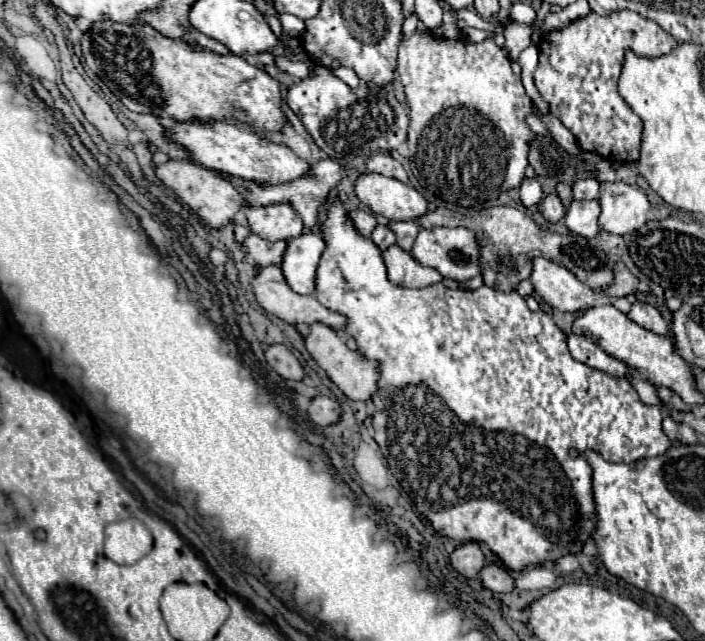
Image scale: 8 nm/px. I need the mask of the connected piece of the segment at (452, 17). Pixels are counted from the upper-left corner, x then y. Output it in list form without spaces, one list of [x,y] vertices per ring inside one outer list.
[[[446,10],[446,12],[448,12],[448,22],[444,22],[442,32],[444,32],[446,38],[458,38],[458,36],[460,36],[460,30],[458,30],[458,26],[456,26],[458,16],[456,16],[454,10]]]

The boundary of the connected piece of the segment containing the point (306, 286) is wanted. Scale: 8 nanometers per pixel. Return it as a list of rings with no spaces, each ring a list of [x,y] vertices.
[[[304,232],[288,242],[284,252],[282,272],[290,288],[298,294],[314,294],[316,288],[316,268],[326,242],[316,232]]]

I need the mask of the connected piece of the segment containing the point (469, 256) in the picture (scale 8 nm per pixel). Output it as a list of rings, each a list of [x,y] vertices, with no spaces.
[[[422,228],[416,236],[414,248],[412,248],[412,256],[416,262],[420,262],[422,266],[434,268],[438,270],[442,276],[452,278],[456,282],[466,282],[474,276],[478,276],[482,272],[480,268],[480,246],[478,240],[474,236],[474,232],[466,230],[466,228]]]

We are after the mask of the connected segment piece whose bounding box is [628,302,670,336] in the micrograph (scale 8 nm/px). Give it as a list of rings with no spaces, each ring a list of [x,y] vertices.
[[[634,302],[632,310],[628,312],[628,318],[634,320],[636,324],[640,324],[642,328],[654,332],[654,334],[664,334],[666,336],[670,332],[669,324],[662,317],[661,313],[654,306],[650,306],[650,304]]]

